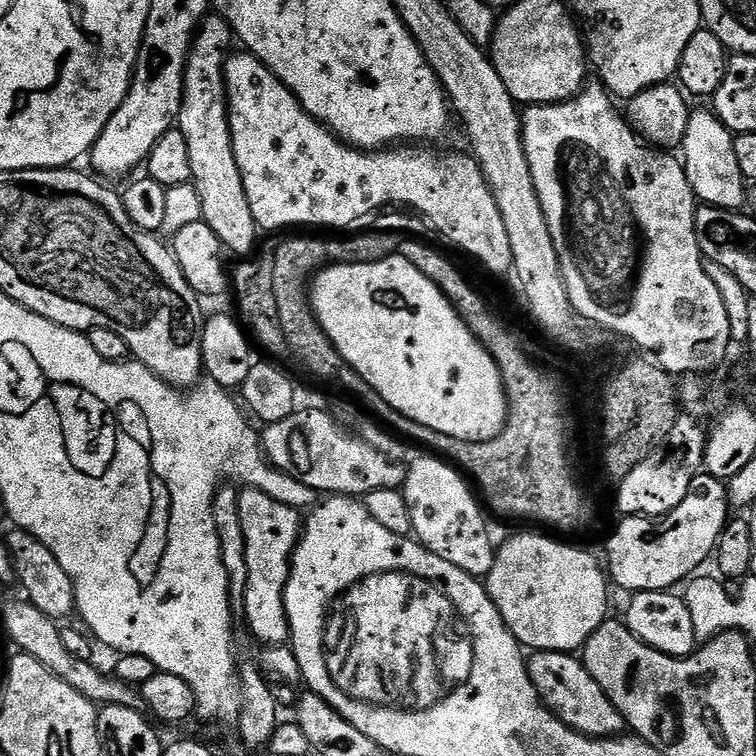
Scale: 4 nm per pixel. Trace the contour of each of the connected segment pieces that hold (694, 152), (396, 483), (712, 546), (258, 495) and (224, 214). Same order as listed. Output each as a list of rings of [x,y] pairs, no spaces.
[[[693,111],[689,118],[689,125],[686,126],[682,145],[684,173],[690,182],[692,193],[700,204],[733,210],[743,209],[748,199],[749,189],[746,187],[742,170],[738,170],[738,157],[734,155],[732,141],[734,133],[717,118],[715,111],[707,111]]]
[[[312,408],[309,412],[297,410],[291,412],[282,422],[274,422],[267,425],[262,432],[262,447],[265,457],[273,469],[285,472],[288,480],[302,482],[308,488],[312,488],[317,494],[328,496],[351,496],[363,498],[374,490],[403,489],[408,477],[408,464],[405,461],[395,460],[376,448],[371,448],[364,440],[351,436],[346,429],[340,428],[340,424],[328,412],[320,408]]]
[[[701,472],[690,483],[690,488],[688,488],[688,494],[686,494],[686,498],[684,498],[684,500],[682,500],[682,502],[676,506],[674,511],[667,514],[667,516],[663,517],[661,520],[648,520],[644,516],[626,516],[619,521],[621,524],[613,530],[612,537],[610,537],[608,540],[608,564],[606,560],[607,575],[610,577],[611,583],[615,585],[615,587],[617,584],[617,586],[620,587],[622,591],[628,592],[627,594],[635,594],[638,592],[671,591],[674,587],[677,587],[676,584],[680,582],[682,584],[684,581],[687,581],[694,573],[697,573],[700,570],[698,568],[707,560],[707,558],[709,561],[709,558],[713,555],[713,552],[716,549],[717,540],[721,536],[721,532],[725,528],[729,519],[730,505],[728,502],[727,485],[723,481],[713,478],[712,475]]]
[[[245,487],[240,492],[238,502],[238,514],[242,517],[242,535],[246,537],[246,570],[248,581],[246,582],[246,598],[244,599],[243,619],[248,620],[248,628],[267,646],[280,646],[289,639],[288,615],[284,605],[284,587],[288,581],[288,575],[292,569],[292,555],[296,549],[296,543],[300,541],[302,531],[302,516],[293,505],[283,499],[275,500],[264,493],[263,487]]]
[[[215,14],[205,16],[200,27],[196,29],[196,36],[192,39],[192,48],[188,51],[188,65],[184,67],[184,97],[182,98],[182,106],[180,107],[178,127],[182,138],[186,138],[186,146],[190,146],[190,174],[192,175],[190,183],[196,187],[196,193],[202,202],[202,219],[204,224],[210,226],[210,230],[214,230],[214,234],[218,234],[221,244],[224,245],[229,253],[237,252],[237,257],[248,258],[253,255],[252,247],[256,244],[258,229],[256,227],[254,214],[250,214],[250,202],[246,202],[246,186],[242,186],[242,174],[238,170],[238,162],[234,158],[234,146],[232,145],[230,122],[228,121],[228,95],[226,94],[226,86],[224,85],[224,61],[230,55],[230,49],[228,47],[231,44],[234,44],[234,33],[231,26],[221,16]]]

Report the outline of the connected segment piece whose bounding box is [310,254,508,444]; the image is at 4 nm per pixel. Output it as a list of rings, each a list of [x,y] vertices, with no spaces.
[[[400,255],[388,256],[384,260],[375,260],[372,264],[329,264],[313,275],[310,281],[310,307],[312,315],[320,323],[320,328],[330,338],[330,342],[342,354],[346,361],[369,386],[376,391],[377,397],[416,424],[426,426],[438,434],[446,434],[450,438],[458,438],[470,444],[481,444],[484,440],[492,440],[508,423],[508,393],[504,387],[504,378],[500,375],[500,367],[496,359],[476,340],[476,335],[466,326],[466,322],[454,310],[452,301],[445,298],[442,290],[418,270],[406,258]]]

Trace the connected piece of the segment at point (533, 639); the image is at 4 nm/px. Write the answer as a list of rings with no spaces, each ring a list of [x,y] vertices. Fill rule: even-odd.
[[[532,532],[512,536],[504,545],[496,548],[494,566],[486,578],[486,585],[506,626],[516,641],[528,650],[575,653],[583,649],[584,643],[592,637],[594,630],[598,630],[598,626],[604,624],[609,615],[610,580],[601,561],[599,564],[590,553],[580,548],[571,548],[568,544],[559,544],[548,536],[535,536]]]

